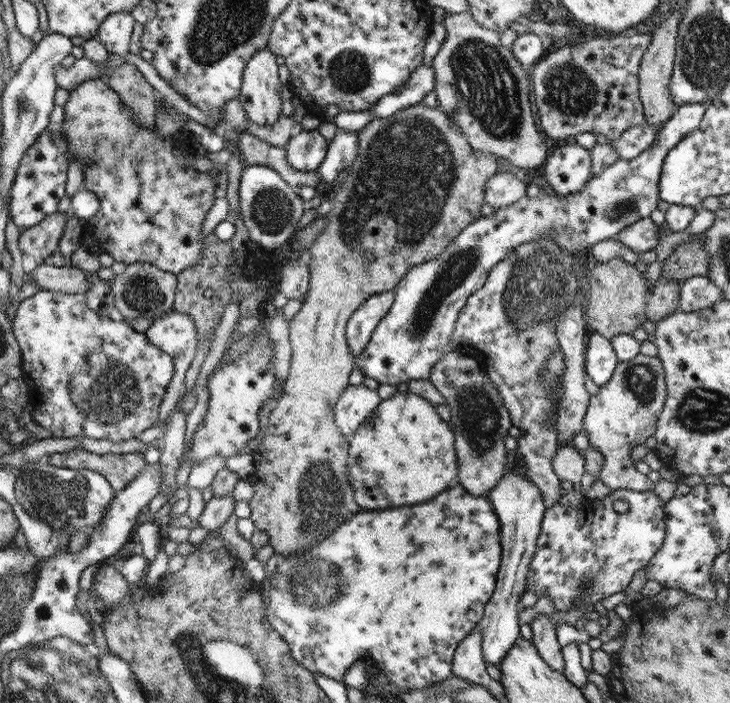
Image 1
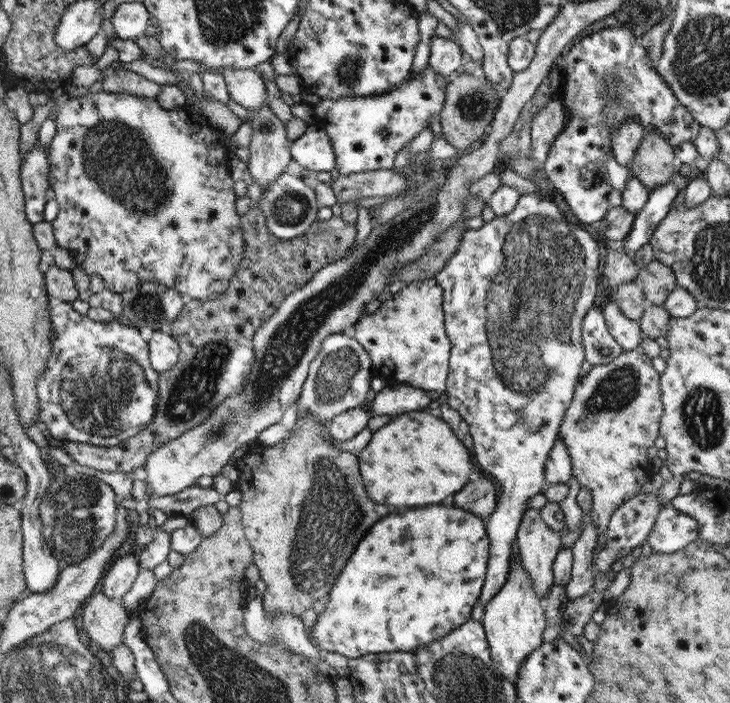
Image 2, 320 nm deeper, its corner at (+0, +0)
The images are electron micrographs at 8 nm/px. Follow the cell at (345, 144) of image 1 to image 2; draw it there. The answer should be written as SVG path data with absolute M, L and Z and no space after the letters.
M426 65L421 73L416 74L413 70L404 84L387 93L369 97L320 98L312 109L322 120L320 127L334 143L339 174L393 169L399 150L412 142L424 128L429 128L433 116L441 114L446 100L447 79Z

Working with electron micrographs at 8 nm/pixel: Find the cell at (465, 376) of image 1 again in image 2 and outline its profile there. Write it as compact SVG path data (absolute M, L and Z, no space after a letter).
M480 470L480 477L476 481L468 481L466 486L454 496L453 506L461 508L461 510L467 510L476 516L487 520L489 516L495 511L497 500L499 498L500 489L497 482L490 476Z

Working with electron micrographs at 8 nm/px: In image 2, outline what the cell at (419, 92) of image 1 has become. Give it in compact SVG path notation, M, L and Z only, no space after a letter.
M432 36L430 46L428 65L447 78L458 72L464 63L463 50L458 42L452 38Z

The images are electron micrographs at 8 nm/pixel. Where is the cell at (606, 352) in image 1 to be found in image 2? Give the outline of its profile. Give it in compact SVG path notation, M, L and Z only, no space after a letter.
M599 303L589 308L581 326L585 360L592 366L610 364L623 351L622 346L610 334Z

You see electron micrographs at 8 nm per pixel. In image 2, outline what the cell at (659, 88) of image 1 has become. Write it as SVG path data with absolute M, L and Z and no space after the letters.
M649 130L636 150L631 172L650 193L673 179L677 163L671 144L657 130Z

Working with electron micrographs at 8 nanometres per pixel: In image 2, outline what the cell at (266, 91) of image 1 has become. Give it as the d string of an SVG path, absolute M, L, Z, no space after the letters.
M268 101L249 115L254 134L249 145L248 169L262 189L273 184L290 164L284 124L270 112Z

